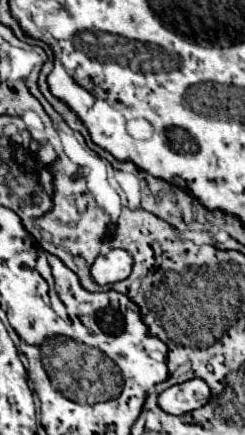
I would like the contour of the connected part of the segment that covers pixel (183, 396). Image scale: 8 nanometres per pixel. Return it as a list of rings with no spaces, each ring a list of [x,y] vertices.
[[[191,379],[169,387],[159,395],[159,407],[171,415],[183,415],[209,403],[211,389],[203,379]]]

